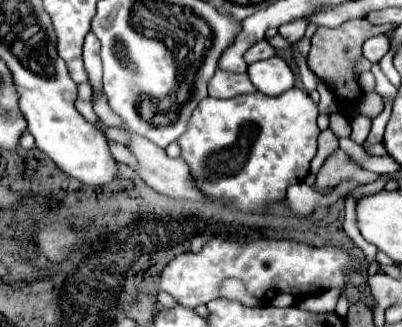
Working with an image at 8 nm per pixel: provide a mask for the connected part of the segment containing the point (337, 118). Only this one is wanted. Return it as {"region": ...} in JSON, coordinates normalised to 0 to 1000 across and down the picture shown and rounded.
{"region":[[[831,346],[821,352],[818,391],[841,419],[871,419],[876,401],[871,373],[856,361],[848,346]]]}

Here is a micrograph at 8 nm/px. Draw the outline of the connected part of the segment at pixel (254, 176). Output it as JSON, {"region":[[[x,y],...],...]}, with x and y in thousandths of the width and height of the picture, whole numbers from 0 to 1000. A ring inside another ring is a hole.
{"region":[[[726,269],[697,294],[662,294],[652,281],[597,287],[567,306],[527,306],[517,294],[483,336],[443,440],[453,446],[453,483],[473,502],[483,557],[502,593],[577,618],[602,648],[652,648],[667,618],[701,612],[721,563],[751,557],[766,538],[771,495],[791,459],[796,391],[786,361],[791,324],[776,312],[766,281],[741,269]]]}

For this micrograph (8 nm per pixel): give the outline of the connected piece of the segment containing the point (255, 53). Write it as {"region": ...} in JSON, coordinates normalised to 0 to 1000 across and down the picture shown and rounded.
{"region":[[[647,122],[642,135],[632,135],[617,159],[612,159],[612,190],[627,196],[627,190],[642,190],[642,183],[662,183],[662,177],[677,177],[687,165],[687,153],[662,128],[662,122]]]}

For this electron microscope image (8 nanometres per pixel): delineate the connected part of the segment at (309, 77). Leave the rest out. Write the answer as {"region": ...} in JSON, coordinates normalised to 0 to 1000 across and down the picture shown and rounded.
{"region":[[[739,156],[731,159],[731,168],[734,168],[734,177],[741,177],[741,180],[736,180],[739,199],[741,199],[741,226],[754,251],[759,272],[766,281],[786,275],[786,269],[789,269],[786,232],[766,208],[761,183],[751,180],[754,174]]]}

